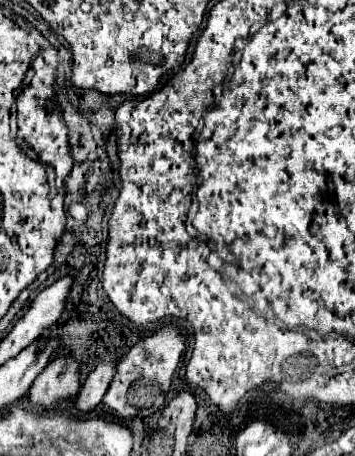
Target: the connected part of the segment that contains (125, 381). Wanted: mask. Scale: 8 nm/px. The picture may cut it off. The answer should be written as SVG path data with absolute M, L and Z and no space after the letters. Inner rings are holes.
M167 325L159 331L155 331L153 335L149 335L147 339L139 341L137 345L133 345L129 349L129 353L119 361L117 365L117 375L109 385L109 391L103 397L103 403L117 415L123 419L133 419L133 417L149 417L153 413L157 413L159 409L163 409L169 387L171 387L171 379L175 369L179 367L181 355L185 351L185 339L183 335Z

